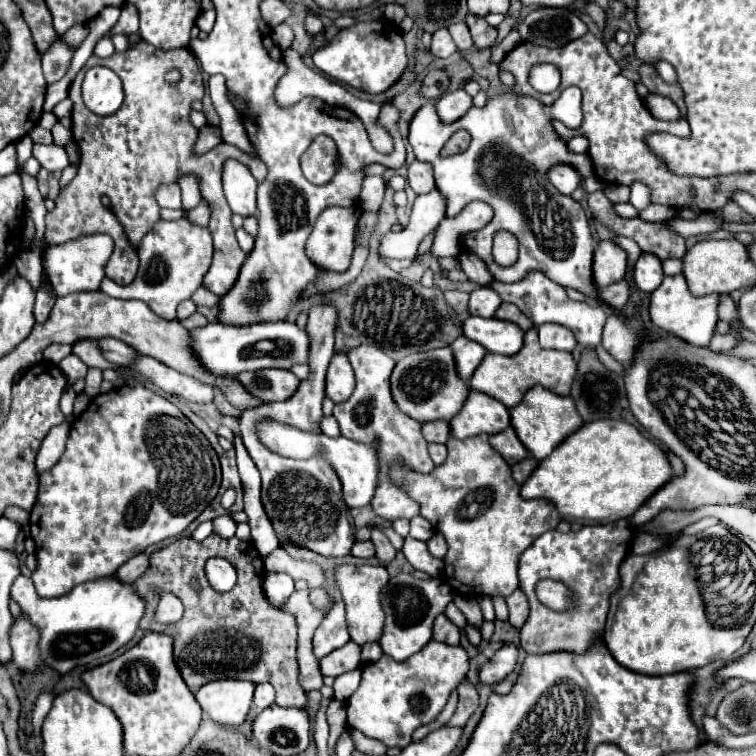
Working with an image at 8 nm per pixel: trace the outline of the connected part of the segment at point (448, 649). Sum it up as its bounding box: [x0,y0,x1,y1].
[347,640,469,748]

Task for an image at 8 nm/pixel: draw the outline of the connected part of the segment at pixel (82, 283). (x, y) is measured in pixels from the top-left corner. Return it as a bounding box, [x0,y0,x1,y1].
[43,234,113,296]

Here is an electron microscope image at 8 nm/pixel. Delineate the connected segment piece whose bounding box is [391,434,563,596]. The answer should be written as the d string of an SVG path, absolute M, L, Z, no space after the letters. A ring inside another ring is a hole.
M479 434L467 440L449 438L447 442L447 460L445 464L437 466L431 474L417 474L409 470L397 470L393 468L393 478L401 484L405 482L405 490L415 498L421 506L421 516L431 522L433 530L441 532L449 544L449 552L445 556L445 570L443 578L449 582L451 588L455 588L459 594L477 592L487 596L509 596L519 588L517 578L517 562L521 554L533 544L535 538L541 534L557 528L557 524L563 520L561 514L557 514L557 508L553 502L545 500L525 500L521 498L521 486L513 482L511 466L493 450L489 444L487 434Z

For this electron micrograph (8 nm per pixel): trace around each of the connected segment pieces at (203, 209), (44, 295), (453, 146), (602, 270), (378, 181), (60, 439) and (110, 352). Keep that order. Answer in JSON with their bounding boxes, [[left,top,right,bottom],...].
[[187,200,211,226],[33,278,55,322],[441,130,471,157],[593,242,627,288],[359,176,385,212],[37,422,69,472],[99,338,139,368]]

